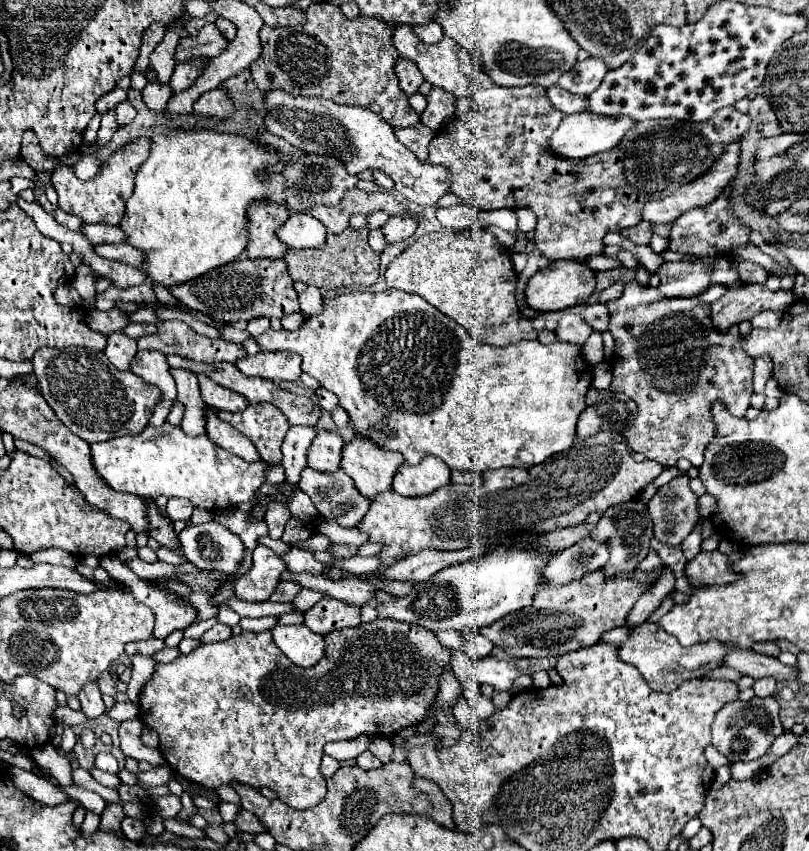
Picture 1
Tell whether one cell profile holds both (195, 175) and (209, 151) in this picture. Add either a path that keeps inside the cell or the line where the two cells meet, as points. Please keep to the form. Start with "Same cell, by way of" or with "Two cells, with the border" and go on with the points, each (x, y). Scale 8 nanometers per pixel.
Same cell, by way of (198, 164)

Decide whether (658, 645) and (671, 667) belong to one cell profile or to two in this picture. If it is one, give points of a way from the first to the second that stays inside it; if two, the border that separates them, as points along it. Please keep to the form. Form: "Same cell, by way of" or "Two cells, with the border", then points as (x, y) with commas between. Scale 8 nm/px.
Same cell, by way of (668, 654)

